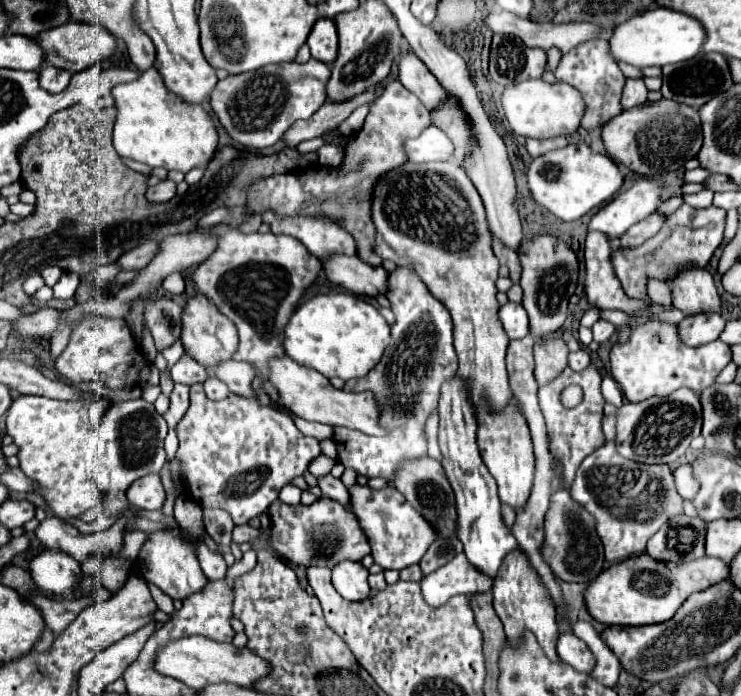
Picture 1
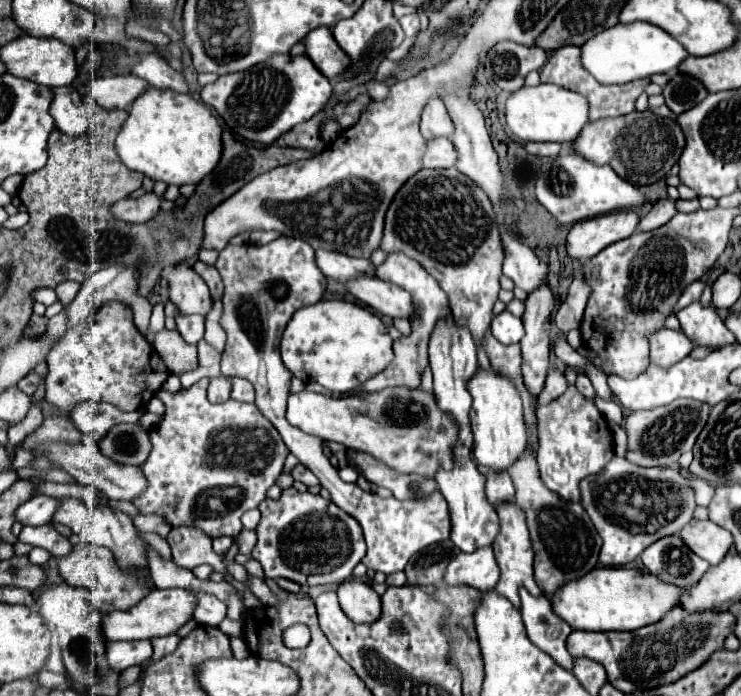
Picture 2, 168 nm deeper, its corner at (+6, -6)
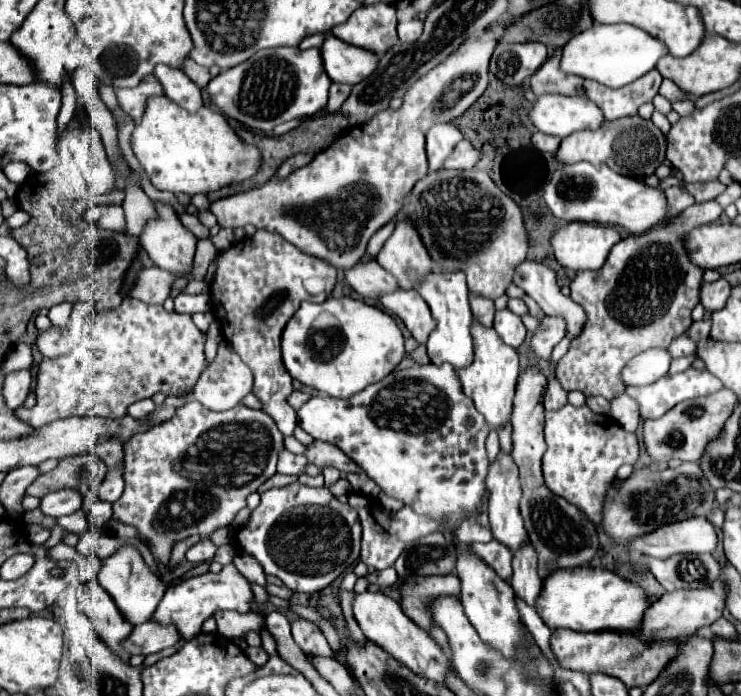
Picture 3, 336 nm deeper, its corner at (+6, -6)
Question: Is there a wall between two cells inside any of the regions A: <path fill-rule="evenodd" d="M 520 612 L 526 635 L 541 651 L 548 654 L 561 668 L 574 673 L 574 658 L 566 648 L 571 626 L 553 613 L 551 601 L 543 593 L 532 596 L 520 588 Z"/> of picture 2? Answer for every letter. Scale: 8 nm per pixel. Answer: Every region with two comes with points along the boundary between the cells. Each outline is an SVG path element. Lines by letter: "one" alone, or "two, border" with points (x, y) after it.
A: one

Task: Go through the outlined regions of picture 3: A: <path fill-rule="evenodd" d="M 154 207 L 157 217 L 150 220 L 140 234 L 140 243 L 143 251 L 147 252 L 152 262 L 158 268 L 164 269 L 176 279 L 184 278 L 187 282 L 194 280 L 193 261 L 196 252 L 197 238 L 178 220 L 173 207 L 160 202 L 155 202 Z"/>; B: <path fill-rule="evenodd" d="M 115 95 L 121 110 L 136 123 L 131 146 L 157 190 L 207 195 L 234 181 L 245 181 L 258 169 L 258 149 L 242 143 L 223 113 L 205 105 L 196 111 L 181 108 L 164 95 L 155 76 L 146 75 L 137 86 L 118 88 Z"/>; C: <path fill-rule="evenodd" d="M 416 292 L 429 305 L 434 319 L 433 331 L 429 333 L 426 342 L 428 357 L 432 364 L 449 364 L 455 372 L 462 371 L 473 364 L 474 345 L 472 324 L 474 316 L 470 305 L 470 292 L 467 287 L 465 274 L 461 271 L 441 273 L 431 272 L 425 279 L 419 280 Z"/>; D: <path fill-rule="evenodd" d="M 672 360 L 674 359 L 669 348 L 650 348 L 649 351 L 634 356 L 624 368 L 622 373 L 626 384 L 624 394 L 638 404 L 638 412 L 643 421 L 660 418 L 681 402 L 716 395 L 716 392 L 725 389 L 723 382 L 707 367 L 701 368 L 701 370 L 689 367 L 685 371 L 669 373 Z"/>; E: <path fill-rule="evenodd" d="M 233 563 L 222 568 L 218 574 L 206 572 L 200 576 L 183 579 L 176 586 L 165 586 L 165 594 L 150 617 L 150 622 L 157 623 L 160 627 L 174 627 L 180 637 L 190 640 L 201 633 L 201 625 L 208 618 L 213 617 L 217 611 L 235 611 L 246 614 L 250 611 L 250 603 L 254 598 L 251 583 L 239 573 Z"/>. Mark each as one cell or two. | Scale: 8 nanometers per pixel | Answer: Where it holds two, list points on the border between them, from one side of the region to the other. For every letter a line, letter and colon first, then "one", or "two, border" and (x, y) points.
A: one
B: two, border (163, 95), (152, 95), (145, 102), (142, 115), (137, 123)
C: one
D: two, border (668, 373), (651, 383), (628, 385), (626, 387)
E: one

